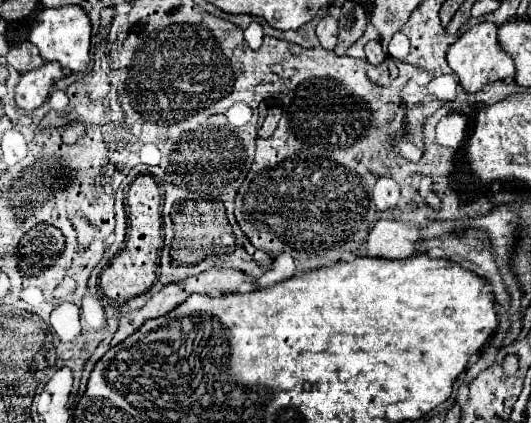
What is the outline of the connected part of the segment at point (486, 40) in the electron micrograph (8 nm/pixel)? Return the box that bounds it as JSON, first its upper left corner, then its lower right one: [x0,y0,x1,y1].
[447,23,515,93]

